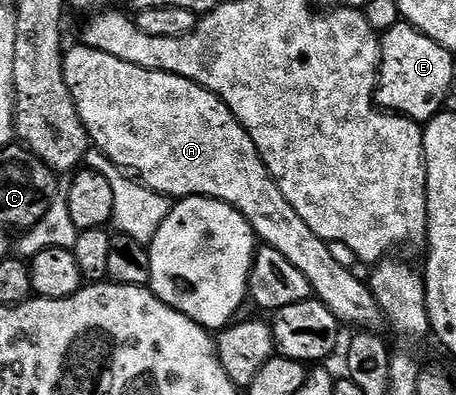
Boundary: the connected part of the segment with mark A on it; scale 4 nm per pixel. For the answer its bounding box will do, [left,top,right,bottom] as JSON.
[62,44,383,328]

